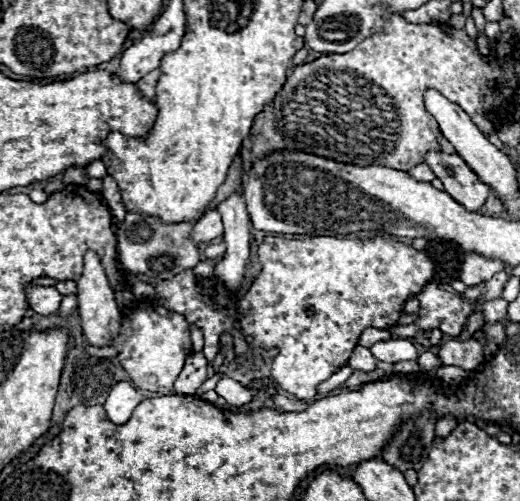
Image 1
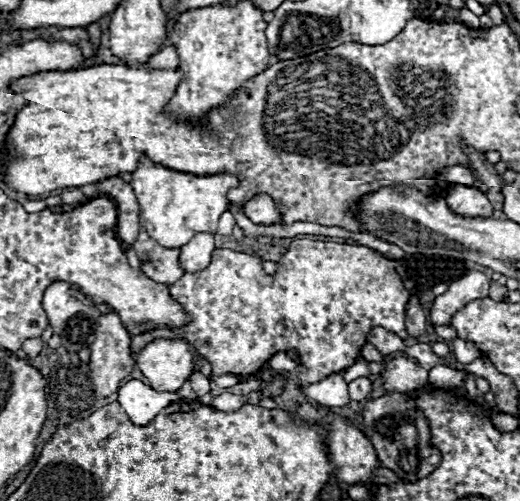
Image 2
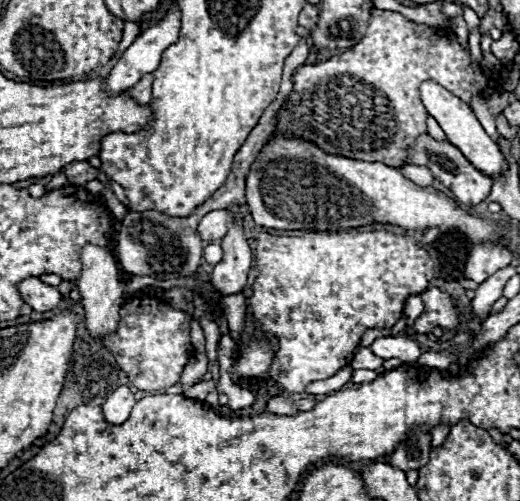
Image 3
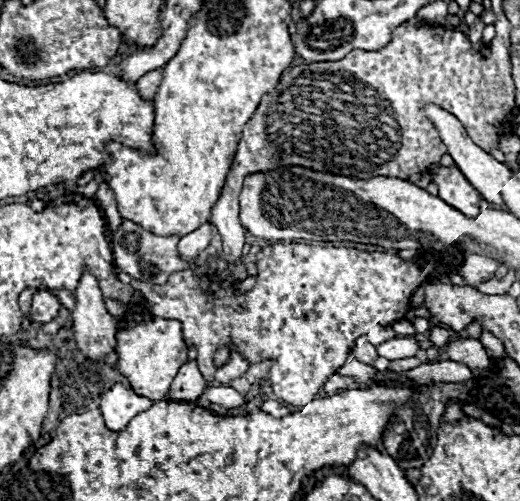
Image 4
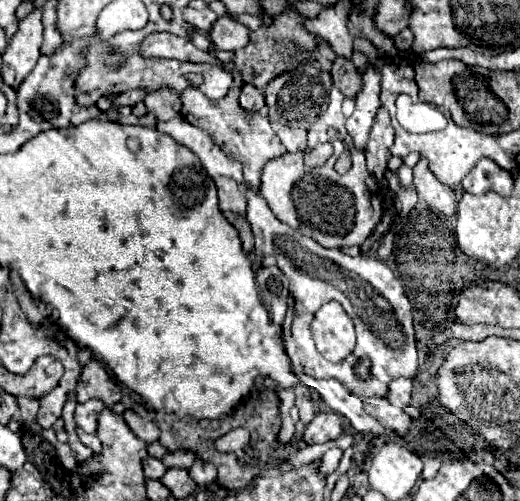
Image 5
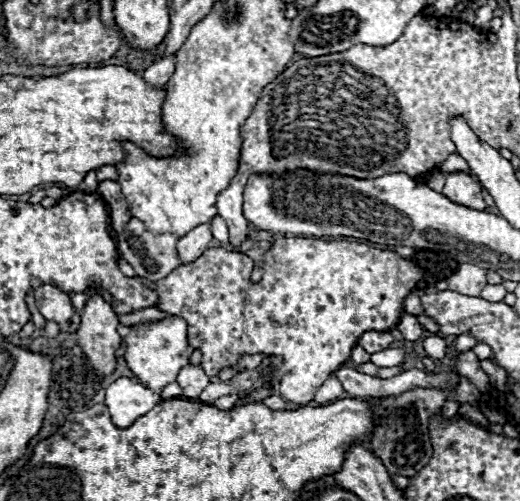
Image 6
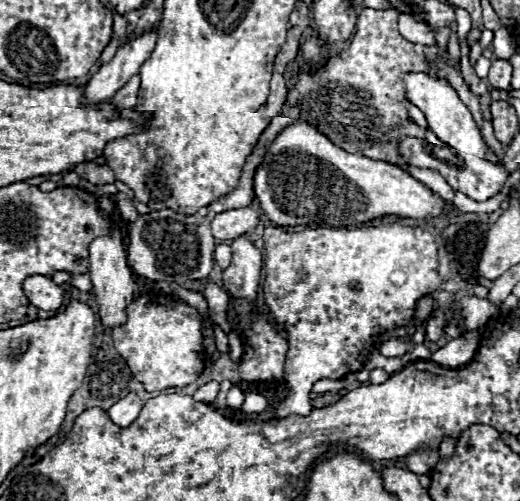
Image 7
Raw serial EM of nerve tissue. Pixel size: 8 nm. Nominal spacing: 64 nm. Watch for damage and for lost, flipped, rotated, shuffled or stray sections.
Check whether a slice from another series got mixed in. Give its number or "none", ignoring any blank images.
5

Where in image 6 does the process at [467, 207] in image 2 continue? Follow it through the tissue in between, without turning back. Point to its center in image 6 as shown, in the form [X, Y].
[461, 188]

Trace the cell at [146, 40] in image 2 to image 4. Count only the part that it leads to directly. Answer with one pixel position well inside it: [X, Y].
[132, 4]

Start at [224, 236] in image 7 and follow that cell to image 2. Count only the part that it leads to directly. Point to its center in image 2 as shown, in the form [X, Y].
[196, 256]

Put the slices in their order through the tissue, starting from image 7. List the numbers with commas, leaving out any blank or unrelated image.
7, 3, 1, 4, 6, 2

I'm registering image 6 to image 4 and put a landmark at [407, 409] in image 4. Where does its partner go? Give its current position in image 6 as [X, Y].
[402, 415]

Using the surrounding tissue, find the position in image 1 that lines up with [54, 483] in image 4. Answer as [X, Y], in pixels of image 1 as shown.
[59, 477]

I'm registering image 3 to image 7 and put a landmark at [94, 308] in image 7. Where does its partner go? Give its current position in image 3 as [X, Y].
[84, 307]

